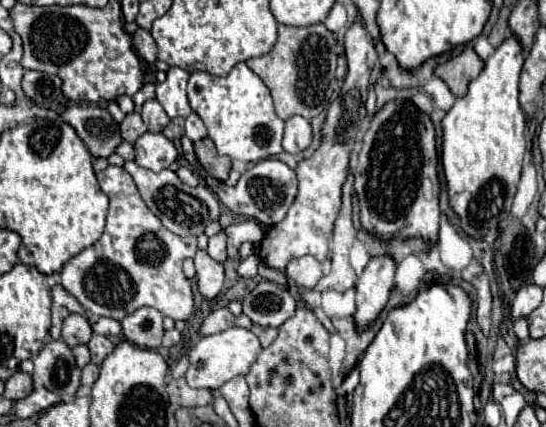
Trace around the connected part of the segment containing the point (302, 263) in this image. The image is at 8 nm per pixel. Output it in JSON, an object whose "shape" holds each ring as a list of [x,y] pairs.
{"shape":[[[304,255],[304,257],[292,259],[288,263],[286,277],[290,281],[294,281],[298,287],[312,289],[320,281],[320,277],[322,277],[322,267],[320,267],[320,263],[314,257]]]}

